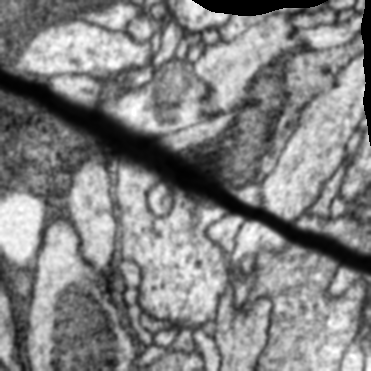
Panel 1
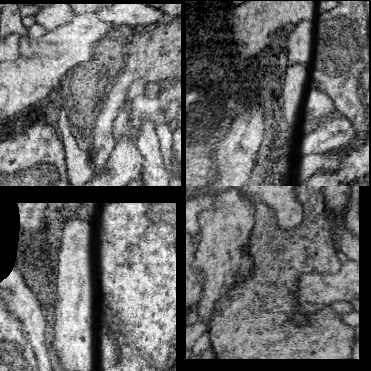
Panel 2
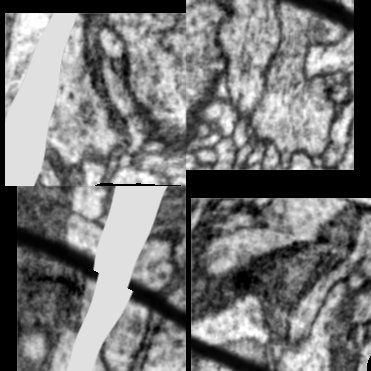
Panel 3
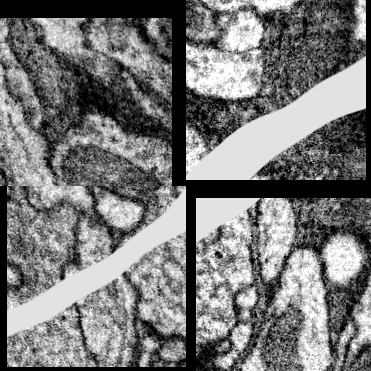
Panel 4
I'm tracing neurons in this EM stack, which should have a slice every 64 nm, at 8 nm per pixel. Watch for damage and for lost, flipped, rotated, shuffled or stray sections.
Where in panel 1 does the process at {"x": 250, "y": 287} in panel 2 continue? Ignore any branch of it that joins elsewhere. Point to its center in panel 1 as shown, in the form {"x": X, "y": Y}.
{"x": 310, "y": 333}

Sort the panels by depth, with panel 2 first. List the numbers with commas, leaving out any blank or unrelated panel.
2, 3, 4, 1

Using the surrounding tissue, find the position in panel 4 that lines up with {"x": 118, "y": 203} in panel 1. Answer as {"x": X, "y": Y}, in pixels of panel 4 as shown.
{"x": 250, "y": 240}

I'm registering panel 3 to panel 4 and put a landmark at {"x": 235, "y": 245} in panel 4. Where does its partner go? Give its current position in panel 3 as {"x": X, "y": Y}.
{"x": 169, "y": 359}

